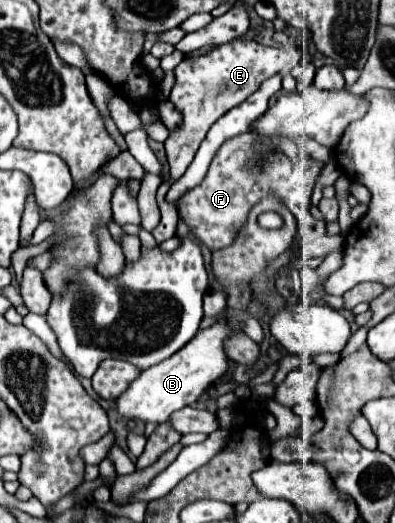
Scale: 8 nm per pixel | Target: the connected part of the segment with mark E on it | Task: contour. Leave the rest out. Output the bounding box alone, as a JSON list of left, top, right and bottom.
[154,41,288,243]

